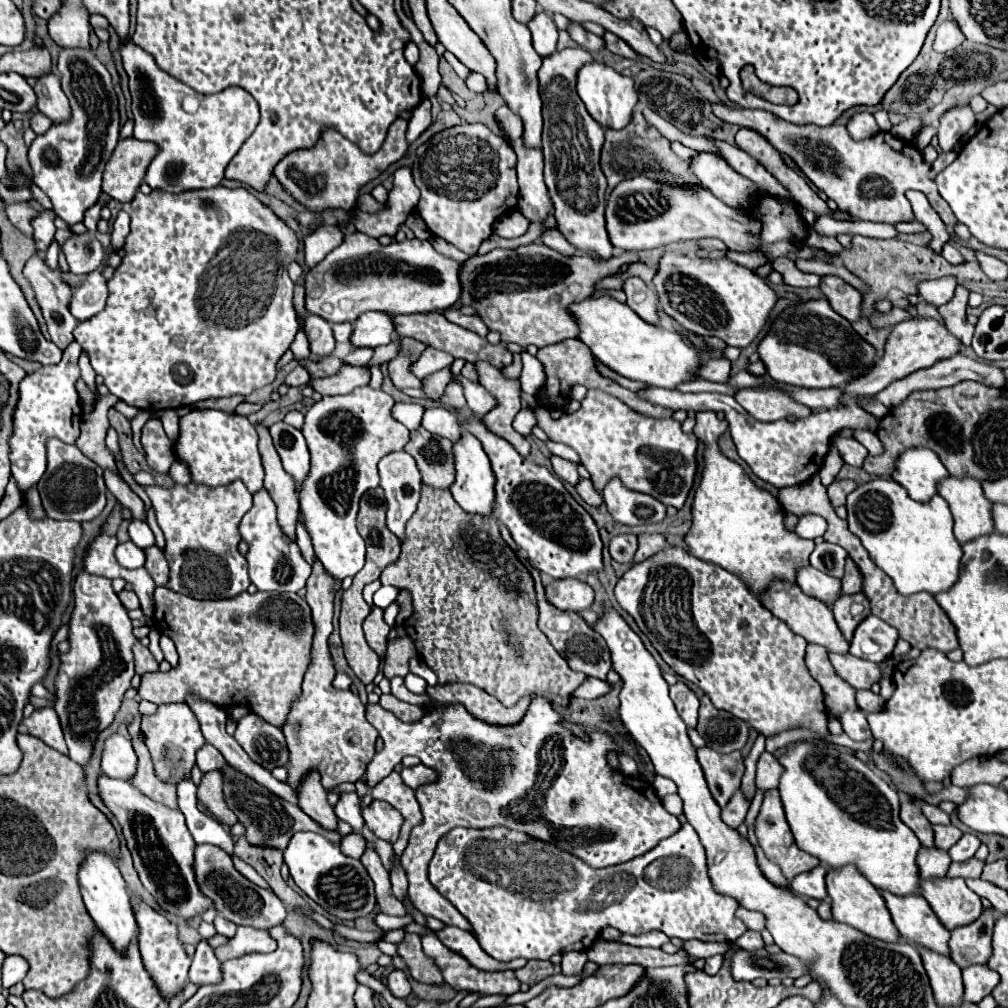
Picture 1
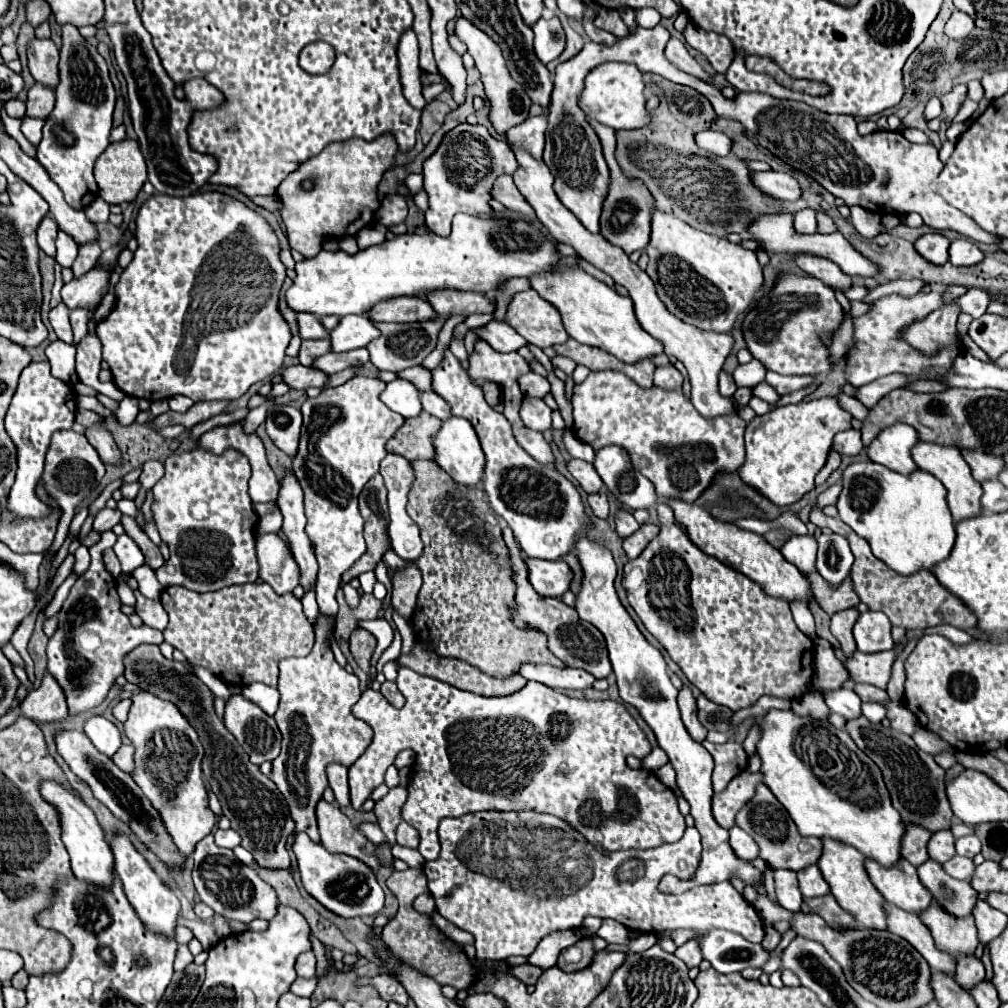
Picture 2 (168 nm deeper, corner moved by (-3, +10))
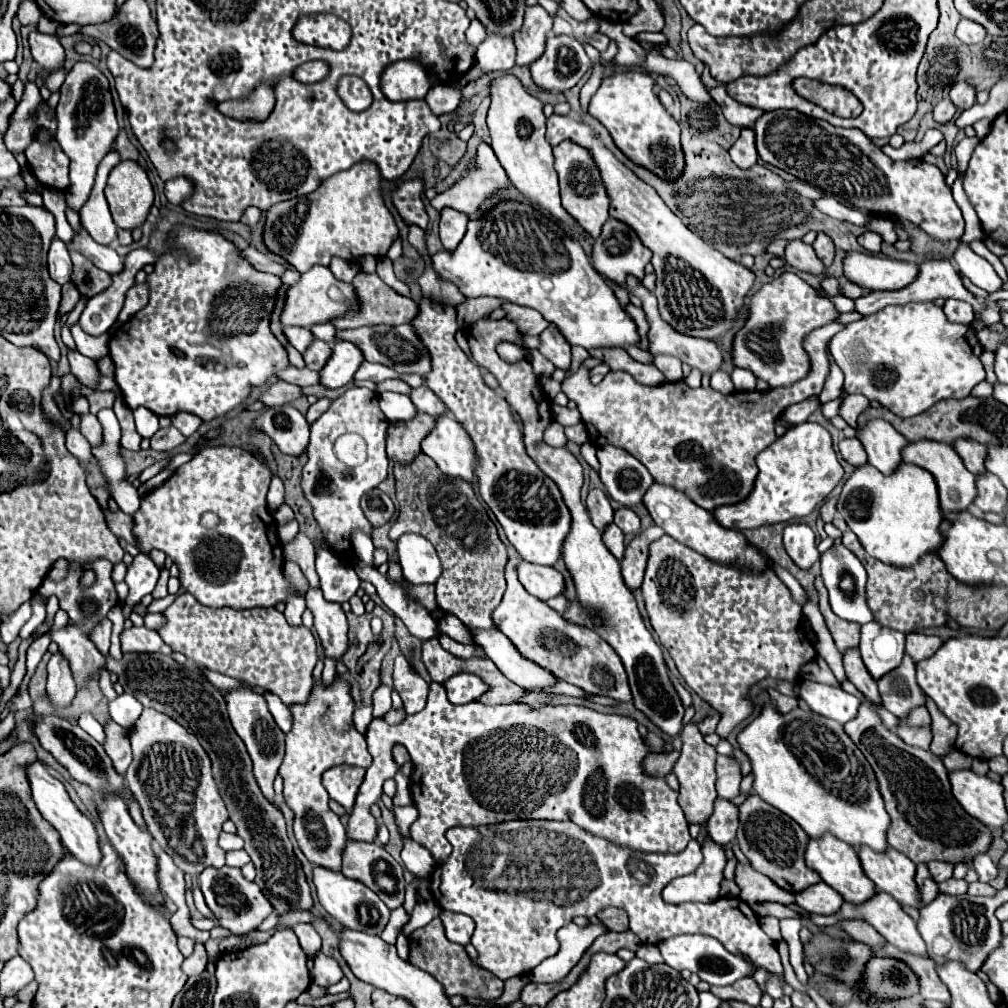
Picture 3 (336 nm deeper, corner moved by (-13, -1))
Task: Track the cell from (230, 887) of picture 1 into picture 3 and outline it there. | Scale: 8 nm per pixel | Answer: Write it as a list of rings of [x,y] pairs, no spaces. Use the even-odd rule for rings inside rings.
[[[231,866],[205,868],[205,872],[201,872],[201,876],[199,876],[199,888],[205,896],[209,910],[217,918],[217,922],[235,936],[255,930],[273,912],[273,906],[269,904],[269,900],[265,900],[263,892],[257,888],[257,884],[245,880],[245,876],[241,874],[239,868],[231,868]]]

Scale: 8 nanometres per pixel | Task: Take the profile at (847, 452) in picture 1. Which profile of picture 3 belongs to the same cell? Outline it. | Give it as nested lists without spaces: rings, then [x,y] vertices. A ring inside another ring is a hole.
[[[843,438],[839,442],[839,452],[843,456],[845,462],[849,462],[851,466],[861,466],[867,464],[867,454],[865,448],[861,446],[861,442],[857,438]]]

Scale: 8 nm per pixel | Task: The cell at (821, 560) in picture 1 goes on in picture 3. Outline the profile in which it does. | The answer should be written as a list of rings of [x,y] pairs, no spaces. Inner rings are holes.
[[[833,544],[825,554],[821,554],[821,572],[823,572],[825,586],[829,590],[831,610],[839,618],[843,618],[847,622],[857,622],[857,624],[867,624],[867,622],[873,620],[873,614],[871,614],[867,600],[865,600],[867,572],[853,552],[845,550],[843,544]]]

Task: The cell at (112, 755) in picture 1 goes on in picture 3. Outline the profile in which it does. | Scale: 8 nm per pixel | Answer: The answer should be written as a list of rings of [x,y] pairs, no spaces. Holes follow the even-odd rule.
[[[83,712],[81,716],[79,716],[79,726],[89,734],[89,736],[93,736],[97,742],[105,742],[105,732],[103,732],[103,726],[91,716],[91,712]]]

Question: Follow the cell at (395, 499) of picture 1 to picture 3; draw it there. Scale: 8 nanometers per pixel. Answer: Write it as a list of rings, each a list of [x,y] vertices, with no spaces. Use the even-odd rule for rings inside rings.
[[[405,534],[397,542],[403,576],[411,584],[435,584],[441,576],[439,556],[433,544],[419,534]]]

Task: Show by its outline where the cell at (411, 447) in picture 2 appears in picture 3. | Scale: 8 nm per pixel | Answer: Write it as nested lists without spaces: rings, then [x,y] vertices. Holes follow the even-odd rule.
[[[425,412],[405,422],[391,422],[387,432],[387,456],[393,462],[409,464],[413,456],[421,452],[421,440],[429,428],[433,428],[433,418]]]

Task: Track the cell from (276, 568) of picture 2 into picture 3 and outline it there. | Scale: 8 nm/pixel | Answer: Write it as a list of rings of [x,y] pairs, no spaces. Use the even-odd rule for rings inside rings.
[[[291,596],[289,598],[289,602],[287,602],[287,606],[285,606],[285,618],[287,618],[287,622],[291,624],[291,626],[301,626],[301,614],[305,612],[305,598],[301,598],[301,596]]]

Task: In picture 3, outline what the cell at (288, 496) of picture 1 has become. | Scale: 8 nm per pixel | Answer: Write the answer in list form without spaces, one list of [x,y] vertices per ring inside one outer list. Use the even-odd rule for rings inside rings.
[[[309,590],[305,594],[307,608],[315,616],[315,630],[317,636],[325,648],[325,656],[339,660],[349,650],[349,638],[347,638],[347,618],[339,604],[327,602],[321,594],[321,590]]]

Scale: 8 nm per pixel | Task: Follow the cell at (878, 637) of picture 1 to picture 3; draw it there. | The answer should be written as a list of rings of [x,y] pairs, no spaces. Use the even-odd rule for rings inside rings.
[[[869,622],[869,624],[863,624],[861,626],[861,658],[863,658],[863,664],[867,666],[869,674],[875,678],[875,680],[881,680],[887,672],[895,670],[903,656],[905,656],[905,634],[903,632],[897,632],[897,630],[891,630],[891,628],[885,628],[877,622]]]

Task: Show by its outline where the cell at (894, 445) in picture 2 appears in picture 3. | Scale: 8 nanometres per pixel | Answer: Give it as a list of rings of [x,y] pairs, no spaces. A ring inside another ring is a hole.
[[[869,420],[857,438],[867,452],[867,462],[883,474],[891,474],[901,464],[901,448],[907,440],[885,420]]]

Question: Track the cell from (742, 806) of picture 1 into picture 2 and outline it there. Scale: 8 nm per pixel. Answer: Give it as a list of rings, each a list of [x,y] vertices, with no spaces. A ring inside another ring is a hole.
[[[743,771],[727,785],[727,789],[723,793],[715,793],[713,795],[715,821],[721,827],[731,829],[735,825],[735,815],[747,801],[751,801],[755,797],[755,789],[759,783],[763,783],[763,773]]]

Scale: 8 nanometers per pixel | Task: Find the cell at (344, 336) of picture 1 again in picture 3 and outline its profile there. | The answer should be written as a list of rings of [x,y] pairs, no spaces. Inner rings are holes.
[[[327,322],[327,324],[315,324],[315,326],[311,326],[311,332],[319,340],[325,340],[329,344],[335,342],[335,328],[333,328],[331,322]]]

